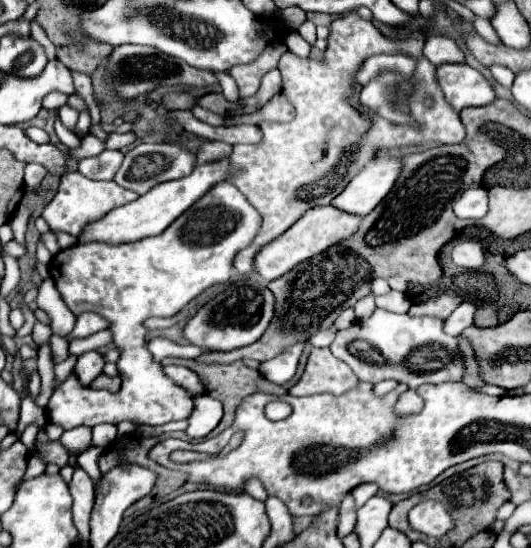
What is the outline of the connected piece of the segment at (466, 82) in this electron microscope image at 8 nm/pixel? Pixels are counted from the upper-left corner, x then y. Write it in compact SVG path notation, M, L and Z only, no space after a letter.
M469 64L437 66L437 82L457 112L465 106L487 106L497 98L491 82Z

